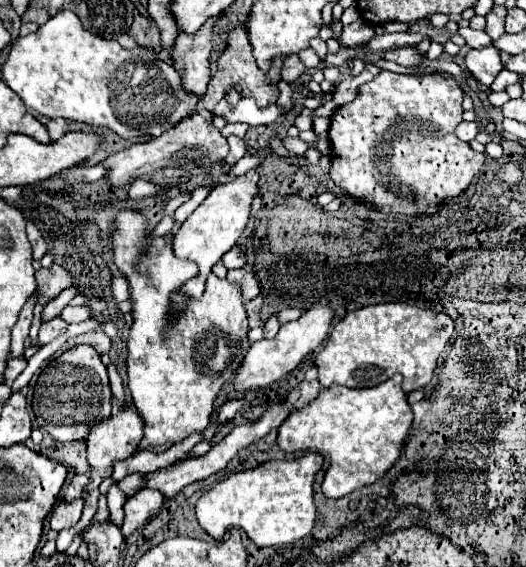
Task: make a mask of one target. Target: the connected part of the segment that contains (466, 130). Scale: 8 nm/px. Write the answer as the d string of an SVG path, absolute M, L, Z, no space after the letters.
M462 121L458 127L456 127L456 137L458 139L462 139L462 141L472 141L474 137L476 137L476 133L478 133L480 129L478 129L478 123L476 121Z

